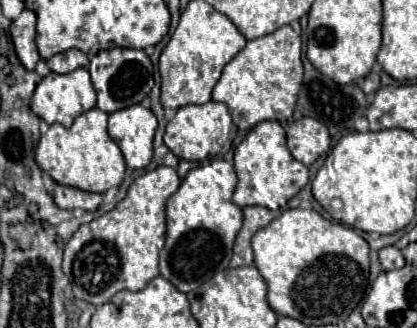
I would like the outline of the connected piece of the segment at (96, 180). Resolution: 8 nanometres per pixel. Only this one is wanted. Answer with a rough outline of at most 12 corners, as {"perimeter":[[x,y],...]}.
{"perimeter":[[98,107],[50,125],[36,163],[60,185],[118,187],[126,163]]}

